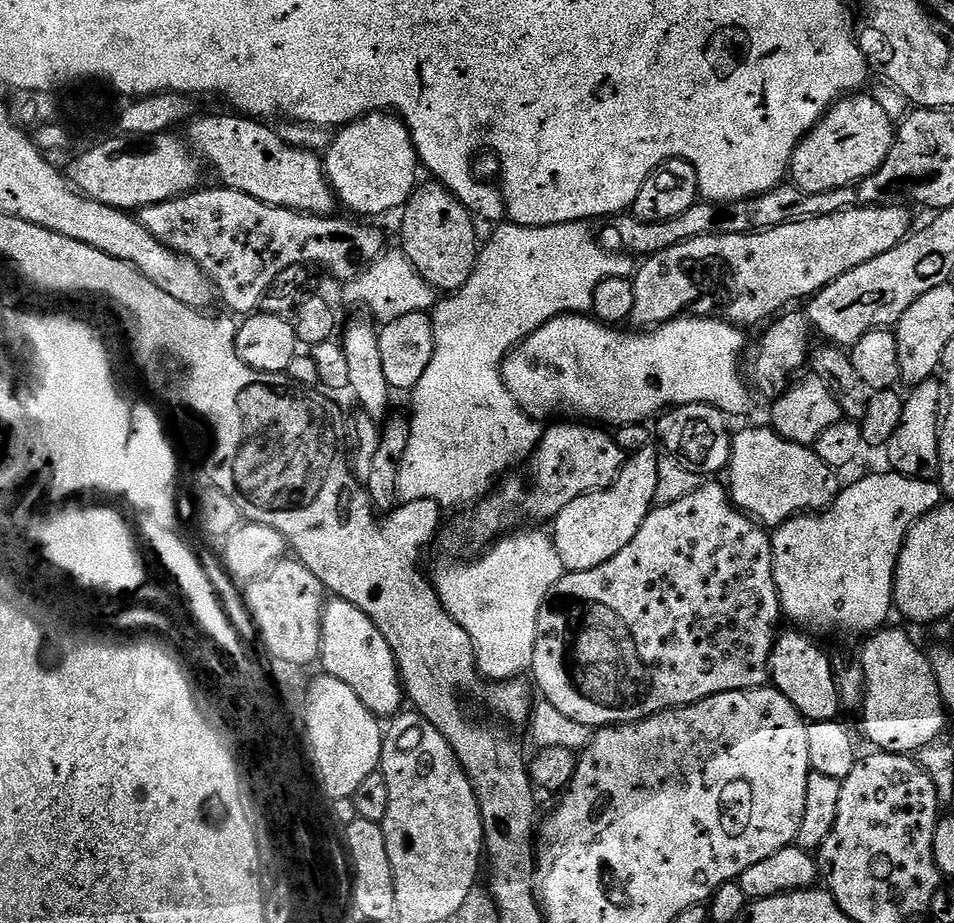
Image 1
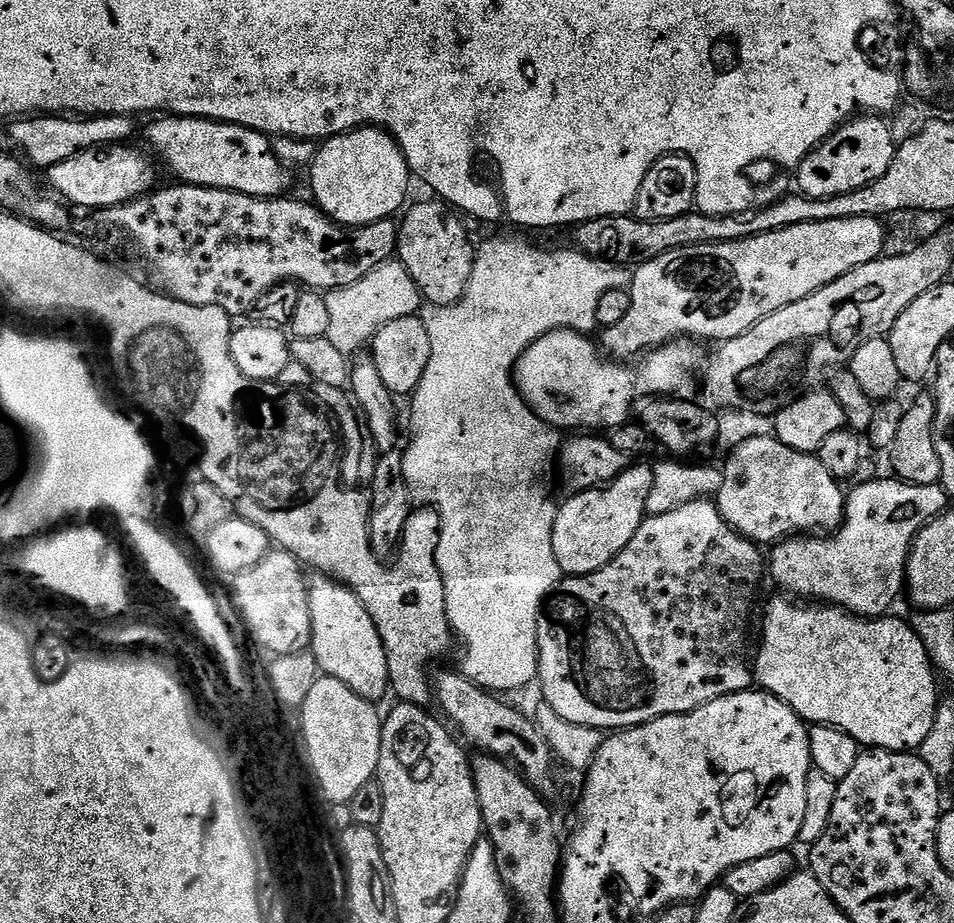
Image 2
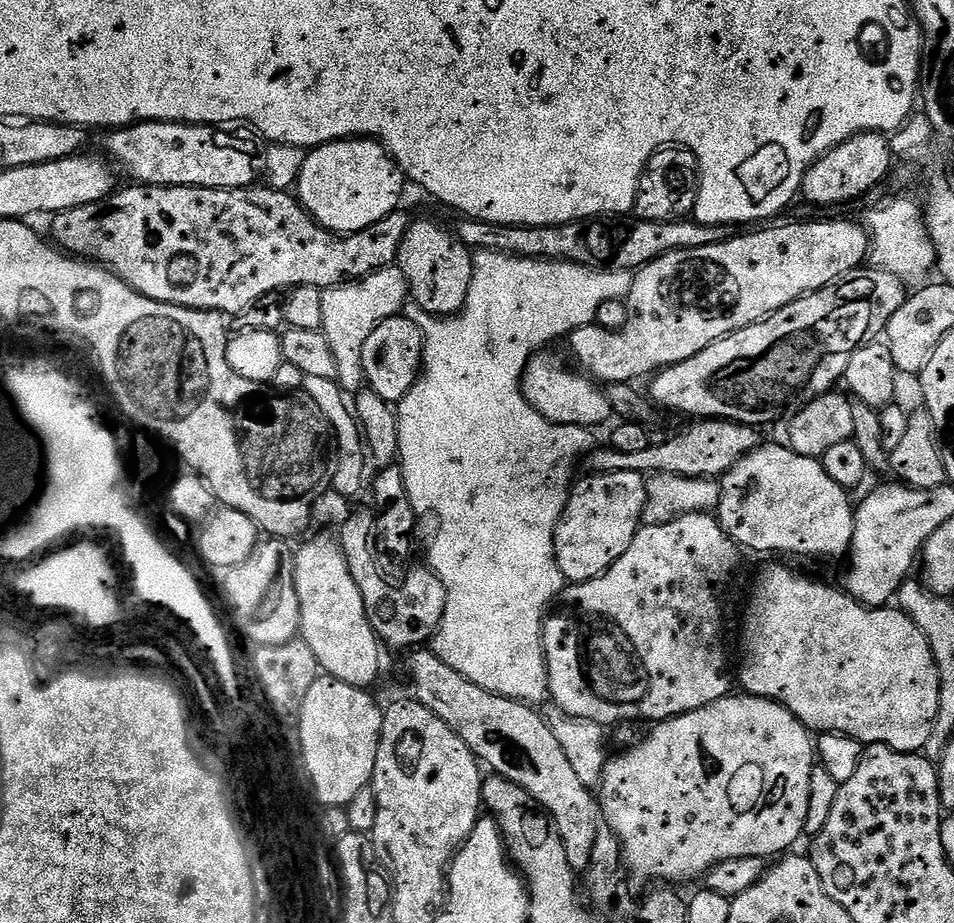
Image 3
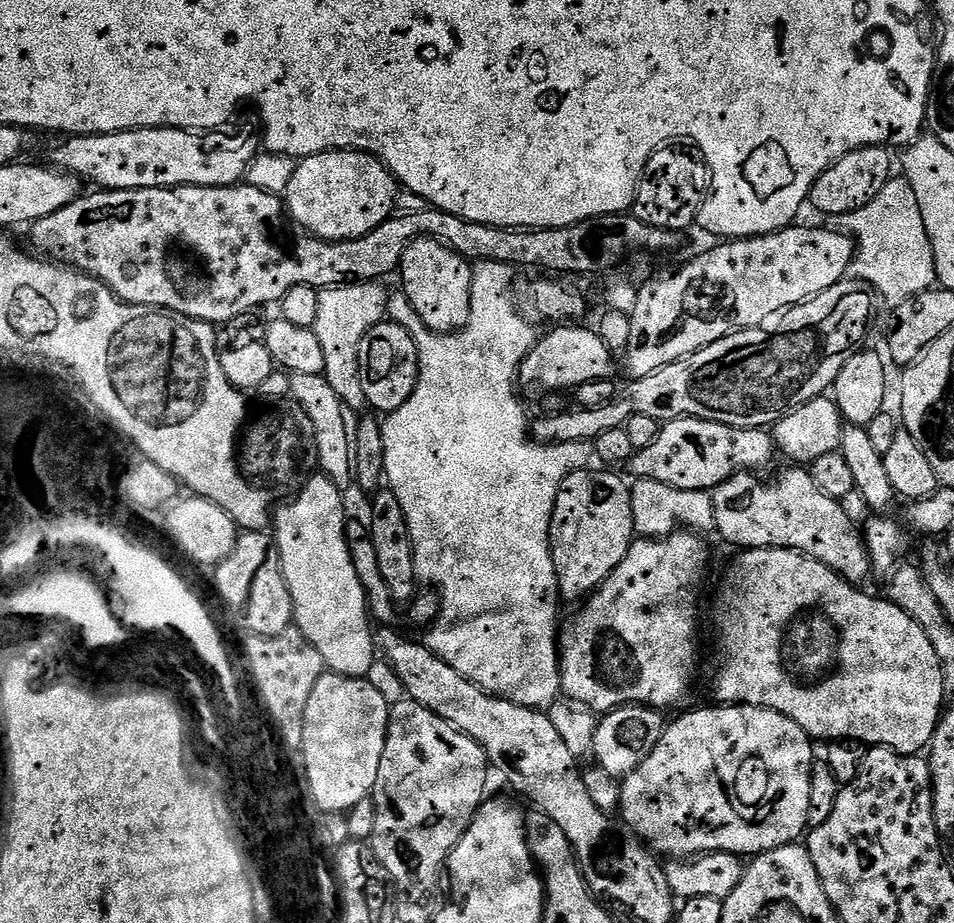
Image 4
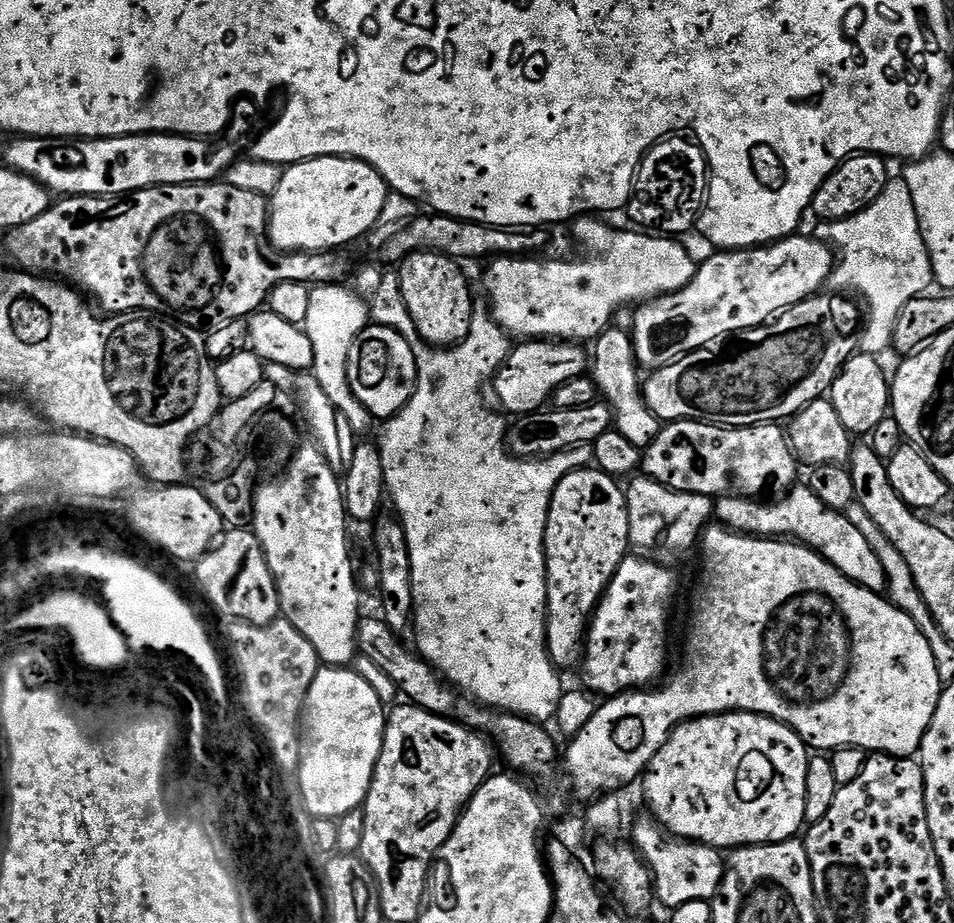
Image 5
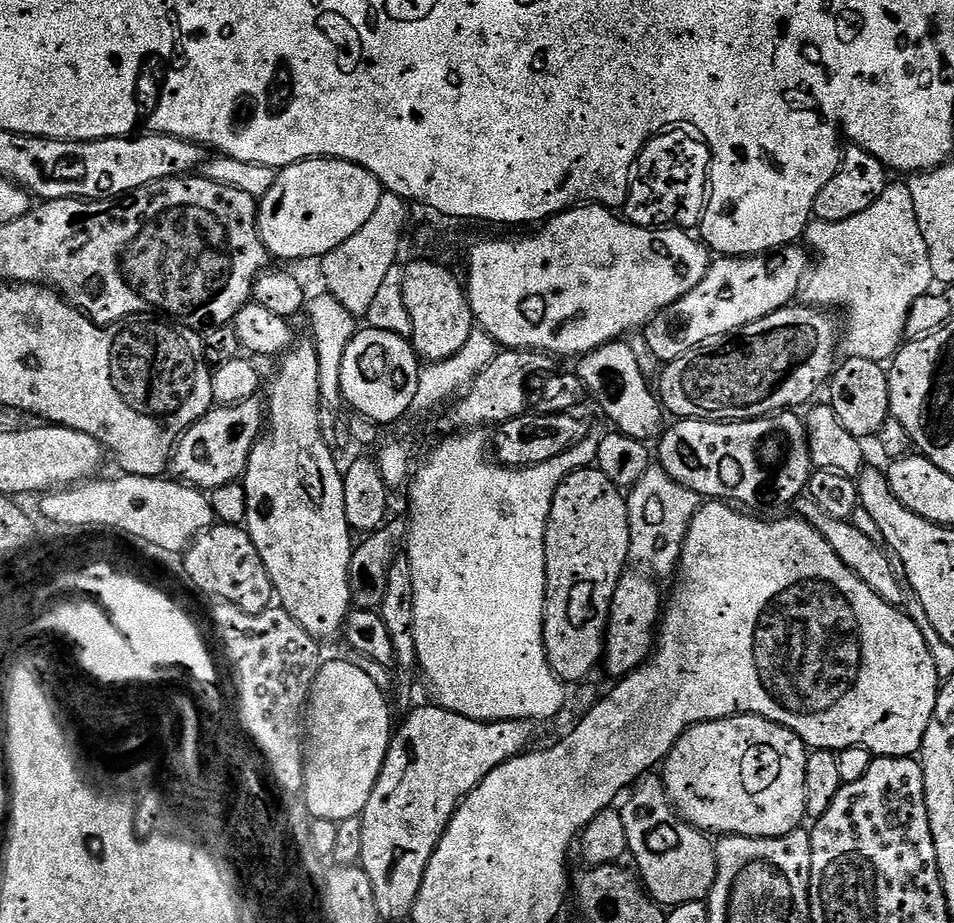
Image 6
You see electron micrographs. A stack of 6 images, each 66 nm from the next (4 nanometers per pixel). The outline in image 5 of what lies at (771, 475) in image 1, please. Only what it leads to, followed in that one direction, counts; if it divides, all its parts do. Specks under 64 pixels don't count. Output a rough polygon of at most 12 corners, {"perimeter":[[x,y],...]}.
{"perimeter":[[806,486],[763,504],[725,494],[733,532],[791,538],[871,592],[887,574],[858,526]]}

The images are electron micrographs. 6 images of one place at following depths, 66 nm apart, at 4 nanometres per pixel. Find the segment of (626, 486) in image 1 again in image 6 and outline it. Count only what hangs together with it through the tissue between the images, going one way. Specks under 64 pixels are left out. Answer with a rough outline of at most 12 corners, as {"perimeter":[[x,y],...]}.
{"perimeter":[[595,466],[546,526],[544,649],[565,685],[604,655],[630,564],[625,493]]}

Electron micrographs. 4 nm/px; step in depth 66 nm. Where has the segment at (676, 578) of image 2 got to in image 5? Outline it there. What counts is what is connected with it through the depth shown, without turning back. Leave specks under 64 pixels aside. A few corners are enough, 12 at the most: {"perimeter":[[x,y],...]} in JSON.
{"perimeter":[[624,557],[588,626],[601,697],[665,675],[676,576]]}

